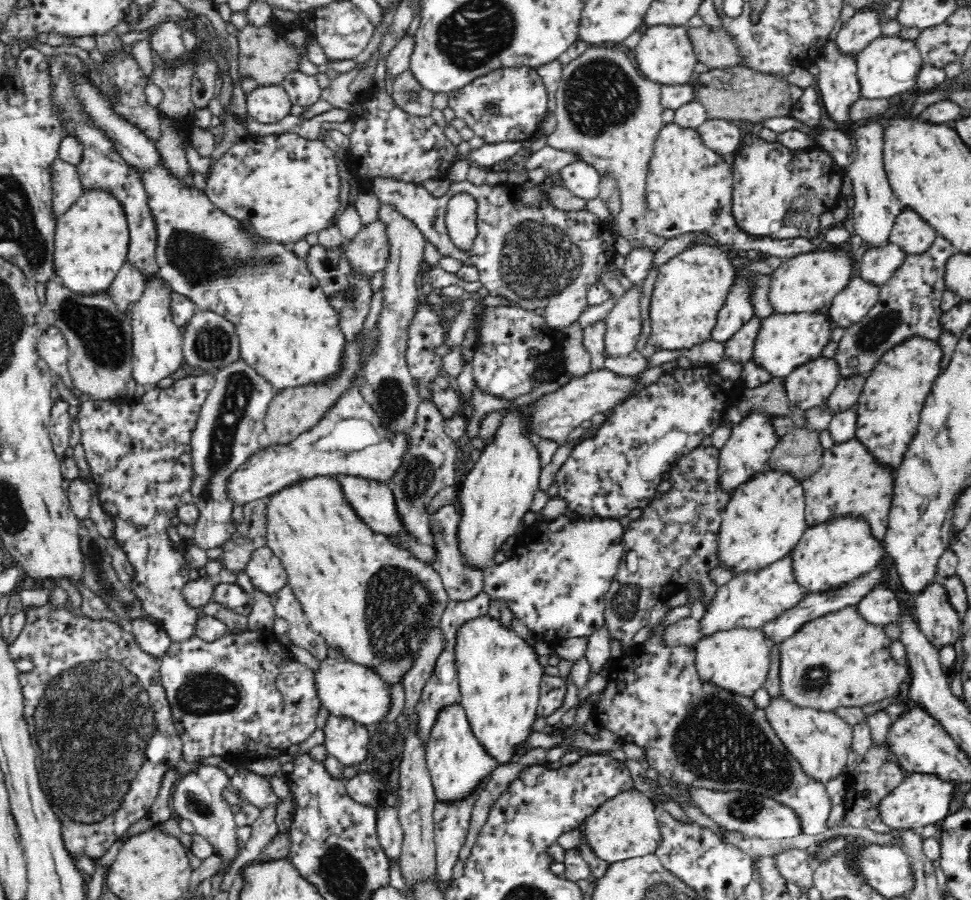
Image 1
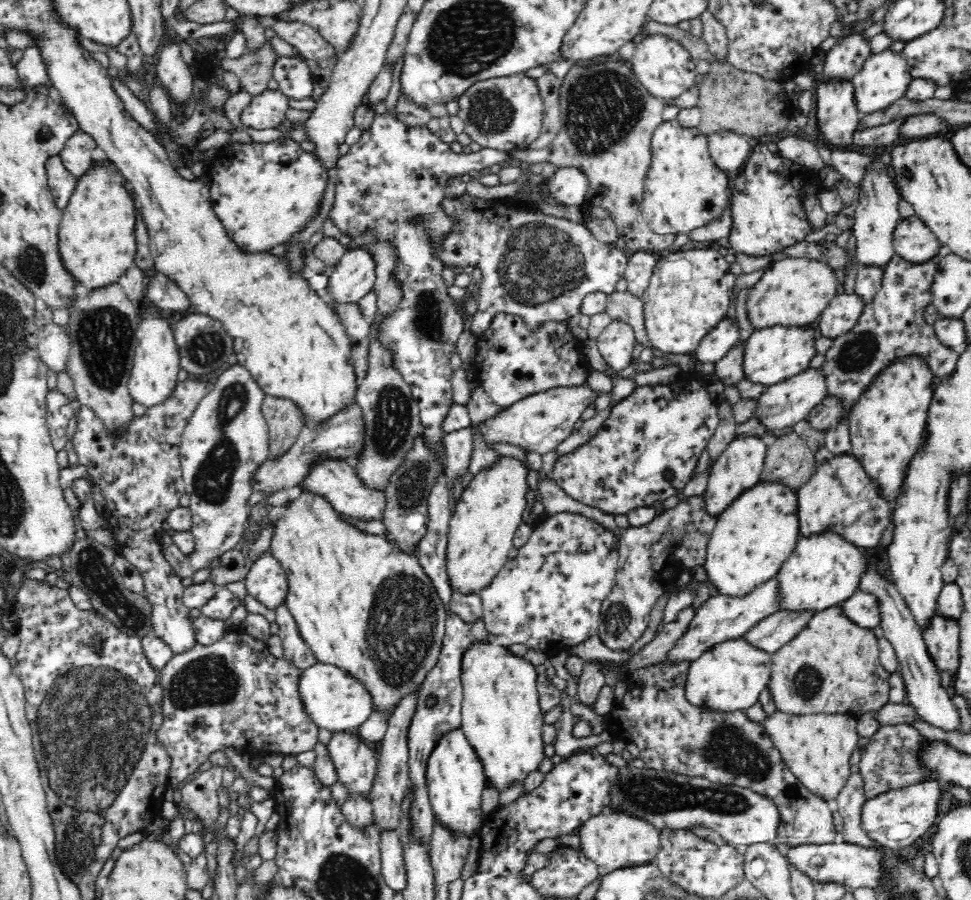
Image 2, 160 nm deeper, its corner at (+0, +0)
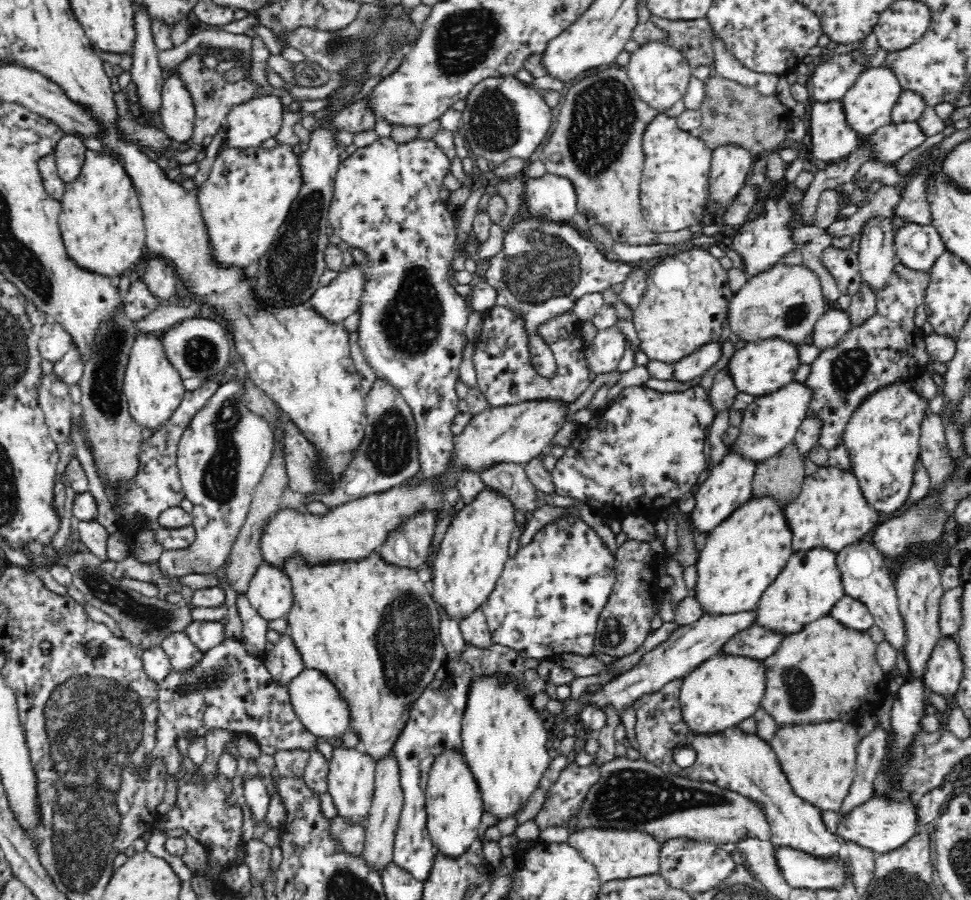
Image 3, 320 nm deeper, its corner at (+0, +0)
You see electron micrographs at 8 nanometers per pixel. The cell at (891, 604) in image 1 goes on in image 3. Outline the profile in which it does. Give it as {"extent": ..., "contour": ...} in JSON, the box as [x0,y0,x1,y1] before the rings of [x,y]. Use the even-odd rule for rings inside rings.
{"extent":[830,595,875,631],"contour":[[[848,595],[839,600],[830,616],[834,616],[844,626],[854,630],[867,631],[875,625],[874,618],[868,611],[866,604]]]}

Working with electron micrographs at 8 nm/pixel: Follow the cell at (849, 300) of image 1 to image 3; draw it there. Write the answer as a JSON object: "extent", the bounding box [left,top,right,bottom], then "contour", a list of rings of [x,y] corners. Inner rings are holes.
{"extent":[808,306,852,351],"contour":[[[830,306],[813,326],[808,341],[822,351],[833,347],[852,327],[852,317],[848,309],[840,310],[838,306]]]}

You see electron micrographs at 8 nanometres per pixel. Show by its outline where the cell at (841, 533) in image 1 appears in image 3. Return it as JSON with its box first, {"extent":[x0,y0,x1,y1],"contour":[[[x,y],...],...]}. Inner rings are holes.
{"extent":[756,546,846,636],"contour":[[[824,546],[793,551],[781,573],[759,598],[759,616],[756,623],[786,636],[802,630],[809,622],[830,615],[834,606],[844,596],[846,591],[836,551]]]}

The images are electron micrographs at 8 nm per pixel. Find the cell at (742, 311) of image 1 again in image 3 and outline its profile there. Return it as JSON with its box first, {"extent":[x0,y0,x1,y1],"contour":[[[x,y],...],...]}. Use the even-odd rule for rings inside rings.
{"extent":[674,341,722,382],"contour":[[[710,341],[698,347],[692,354],[677,360],[674,365],[674,380],[678,382],[692,381],[696,377],[716,366],[722,356],[722,342]]]}

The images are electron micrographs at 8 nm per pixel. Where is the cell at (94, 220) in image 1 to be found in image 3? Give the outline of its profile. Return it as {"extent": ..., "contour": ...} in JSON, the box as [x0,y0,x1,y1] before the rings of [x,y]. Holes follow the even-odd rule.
{"extent":[59,150,145,281],"contour":[[[88,150],[85,159],[80,176],[67,183],[64,198],[59,201],[62,209],[59,216],[61,237],[70,260],[78,268],[116,281],[129,272],[131,266],[142,256],[142,250],[145,250],[143,212],[131,178],[120,161],[108,153],[94,150]]]}

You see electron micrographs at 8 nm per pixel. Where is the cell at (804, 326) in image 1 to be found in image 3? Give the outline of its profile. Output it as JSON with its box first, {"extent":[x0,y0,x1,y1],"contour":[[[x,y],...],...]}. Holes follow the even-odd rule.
{"extent":[728,335,801,396],"contour":[[[776,335],[756,342],[747,342],[743,348],[735,350],[728,362],[728,369],[734,377],[738,392],[762,396],[792,382],[796,370],[801,365],[798,350],[800,350],[798,343],[786,341]]]}

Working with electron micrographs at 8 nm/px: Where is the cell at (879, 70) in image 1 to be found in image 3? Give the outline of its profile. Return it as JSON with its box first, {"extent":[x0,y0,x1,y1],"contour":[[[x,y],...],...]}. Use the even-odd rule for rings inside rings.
{"extent":[842,64,902,137],"contour":[[[884,64],[865,69],[857,78],[854,86],[842,98],[844,113],[846,113],[849,124],[859,133],[860,136],[870,137],[878,128],[891,122],[891,110],[898,102],[901,95],[902,85],[898,75],[893,68]]]}

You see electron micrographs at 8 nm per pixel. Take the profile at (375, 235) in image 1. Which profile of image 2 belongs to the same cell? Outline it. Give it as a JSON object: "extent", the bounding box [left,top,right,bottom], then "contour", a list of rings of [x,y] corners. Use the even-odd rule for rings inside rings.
{"extent":[326,246,376,302],"contour":[[[356,246],[339,258],[326,288],[331,300],[358,302],[372,292],[376,281],[376,261],[370,249]]]}

